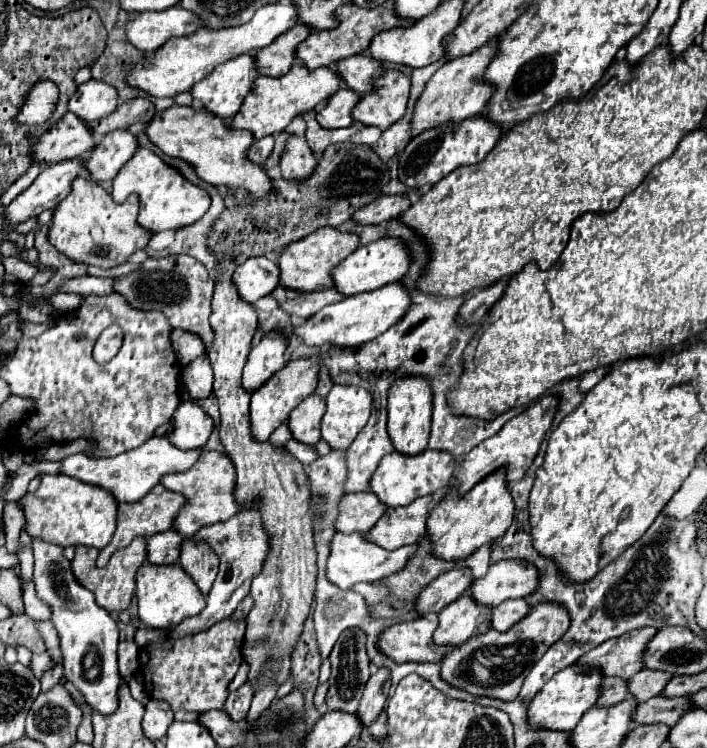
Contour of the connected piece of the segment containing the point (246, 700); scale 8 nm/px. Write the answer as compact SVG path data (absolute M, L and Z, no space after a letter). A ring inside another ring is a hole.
M248 682L238 688L234 694L228 696L226 704L224 704L224 712L234 720L234 722L240 722L246 718L248 714L248 708L250 708L250 702L252 702L252 690L248 690Z

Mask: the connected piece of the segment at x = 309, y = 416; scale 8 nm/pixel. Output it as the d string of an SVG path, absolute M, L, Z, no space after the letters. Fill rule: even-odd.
M316 394L302 400L288 418L292 438L314 446L320 440L320 418L324 416L324 400Z

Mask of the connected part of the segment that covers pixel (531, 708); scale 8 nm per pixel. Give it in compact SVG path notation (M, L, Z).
M568 666L560 672L556 672L544 688L530 700L528 704L528 726L530 728L546 728L546 730L572 730L576 722L580 722L584 710L592 708L596 704L596 698L600 694L600 670L588 670L582 666Z

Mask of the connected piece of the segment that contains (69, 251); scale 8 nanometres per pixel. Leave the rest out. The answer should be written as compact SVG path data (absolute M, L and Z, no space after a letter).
M78 176L72 180L72 192L54 208L48 240L58 248L58 252L74 262L114 268L122 264L132 252L146 248L152 236L148 230L140 230L140 226L136 226L136 210L136 194L130 194L124 202L114 202L102 186L88 182L84 176Z

